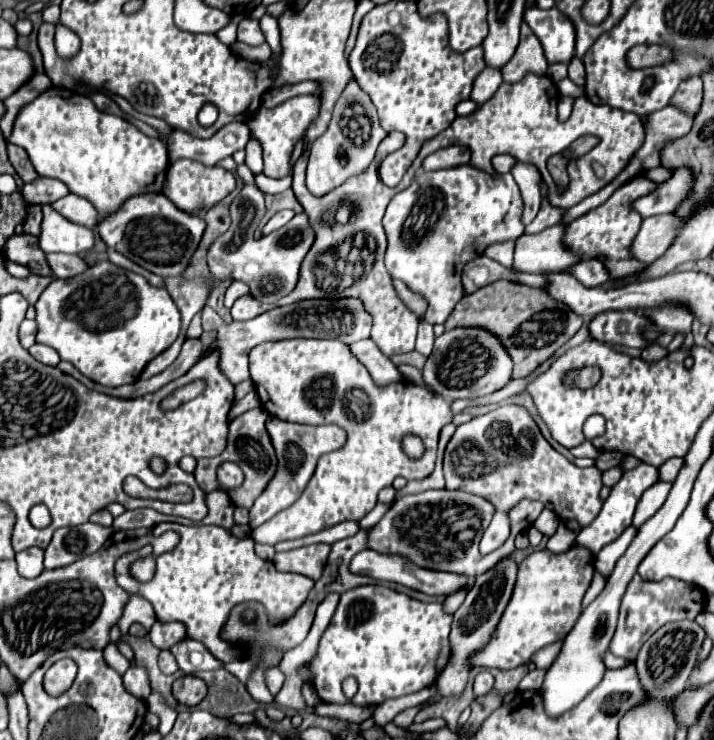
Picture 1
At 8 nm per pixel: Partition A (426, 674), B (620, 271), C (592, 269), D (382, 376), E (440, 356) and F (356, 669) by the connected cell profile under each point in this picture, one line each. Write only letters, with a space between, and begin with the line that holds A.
A F
B
C
D
E

